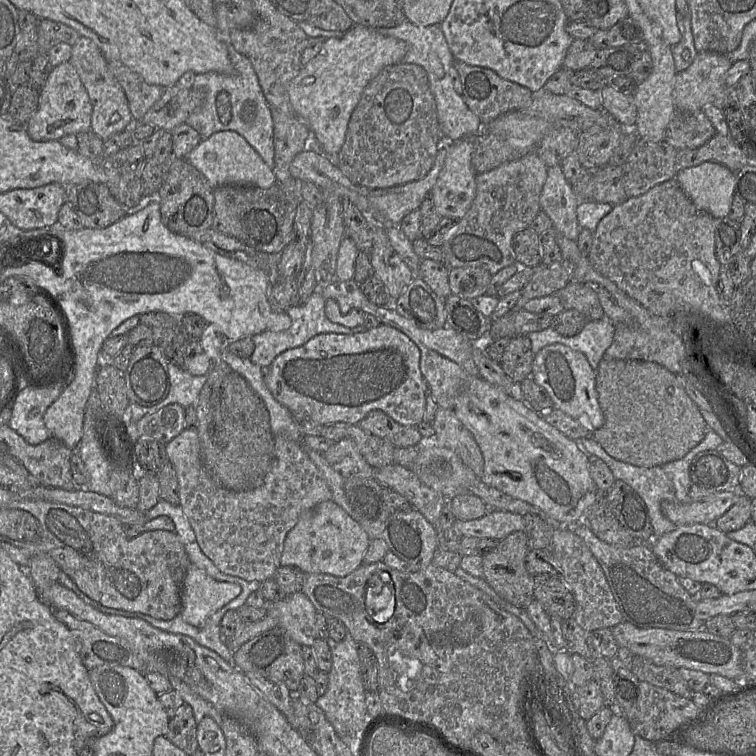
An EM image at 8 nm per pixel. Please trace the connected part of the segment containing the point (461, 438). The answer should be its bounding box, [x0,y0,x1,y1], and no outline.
[432,407,484,479]

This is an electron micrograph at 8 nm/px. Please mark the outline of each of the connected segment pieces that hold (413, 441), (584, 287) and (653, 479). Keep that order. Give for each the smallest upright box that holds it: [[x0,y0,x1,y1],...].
[[358,410,423,448],[554,281,605,320],[576,436,677,538]]

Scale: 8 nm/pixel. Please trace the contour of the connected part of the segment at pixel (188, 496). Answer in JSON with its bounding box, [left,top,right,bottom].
[166,427,332,581]

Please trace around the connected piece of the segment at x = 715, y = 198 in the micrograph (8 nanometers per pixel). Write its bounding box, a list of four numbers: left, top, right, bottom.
[675,161,736,218]

